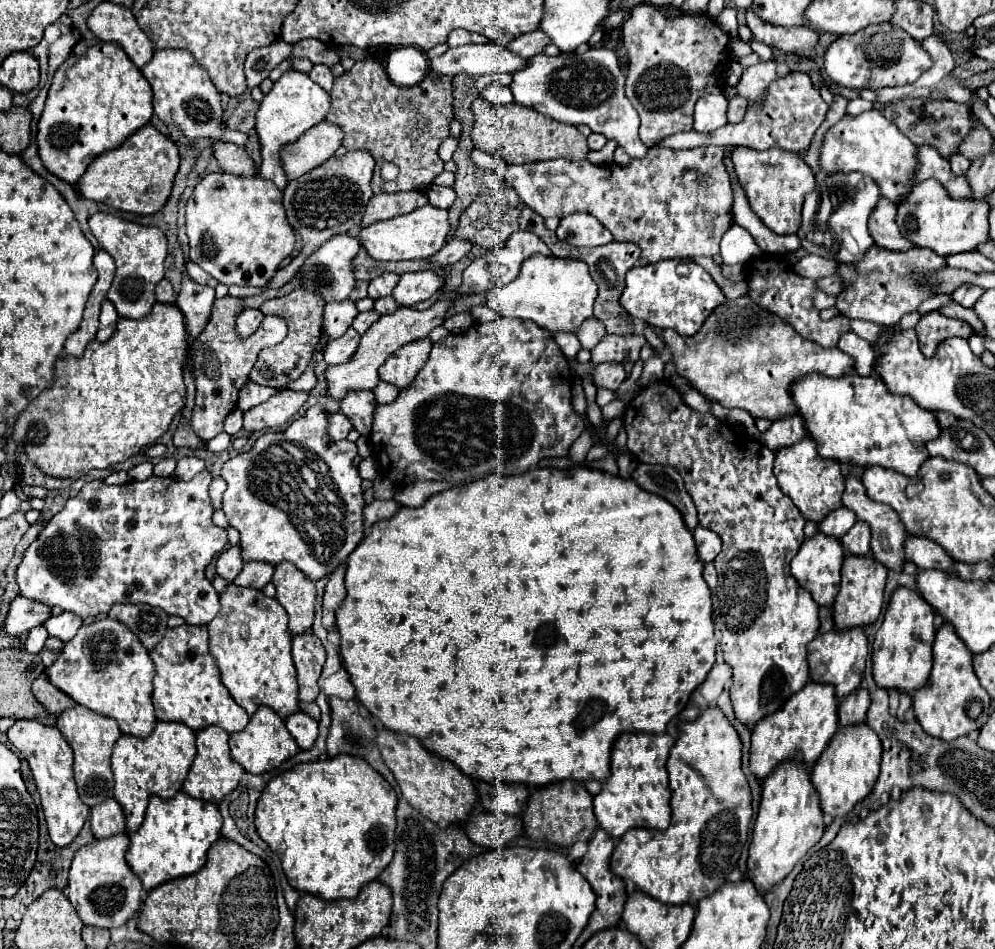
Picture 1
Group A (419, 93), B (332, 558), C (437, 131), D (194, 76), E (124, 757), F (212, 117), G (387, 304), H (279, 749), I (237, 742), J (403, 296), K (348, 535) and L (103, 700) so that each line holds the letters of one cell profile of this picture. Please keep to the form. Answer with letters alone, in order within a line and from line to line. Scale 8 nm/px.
A C
B K
D F
E
G
H I
J
L

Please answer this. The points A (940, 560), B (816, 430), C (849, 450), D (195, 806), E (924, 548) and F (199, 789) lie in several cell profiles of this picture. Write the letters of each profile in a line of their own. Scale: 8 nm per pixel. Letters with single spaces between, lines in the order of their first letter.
A E
B C
D
F

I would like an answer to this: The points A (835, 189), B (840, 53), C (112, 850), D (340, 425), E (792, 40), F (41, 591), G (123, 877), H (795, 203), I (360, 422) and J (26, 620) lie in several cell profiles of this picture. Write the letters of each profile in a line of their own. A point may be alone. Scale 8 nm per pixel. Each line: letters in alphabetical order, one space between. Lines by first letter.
A
B
C G
D
E
F
H
I
J

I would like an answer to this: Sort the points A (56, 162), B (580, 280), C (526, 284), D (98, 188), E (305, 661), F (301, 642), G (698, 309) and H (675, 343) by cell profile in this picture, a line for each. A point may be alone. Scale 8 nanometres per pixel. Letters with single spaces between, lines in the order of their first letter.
A
B C
D
E F
G
H

